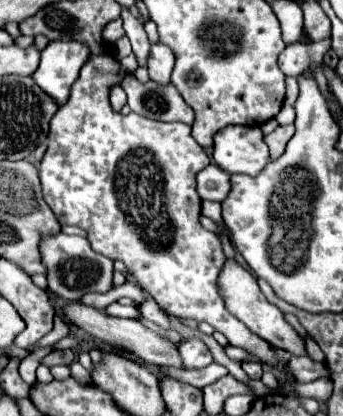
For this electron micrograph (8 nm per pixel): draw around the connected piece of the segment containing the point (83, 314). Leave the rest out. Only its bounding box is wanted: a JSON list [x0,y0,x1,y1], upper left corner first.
[63,302,181,368]

